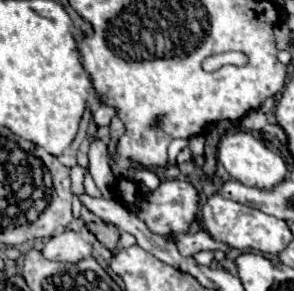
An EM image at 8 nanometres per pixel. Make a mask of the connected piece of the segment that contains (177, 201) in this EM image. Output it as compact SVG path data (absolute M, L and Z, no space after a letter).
M162 179L160 187L154 193L136 193L136 185L132 181L118 181L116 183L116 197L122 197L124 203L128 203L130 209L134 209L134 213L146 221L146 225L160 235L168 235L170 231L174 233L182 233L188 231L188 227L194 223L196 215L198 215L198 205L200 205L200 195L196 191L194 185L182 181L182 179Z

